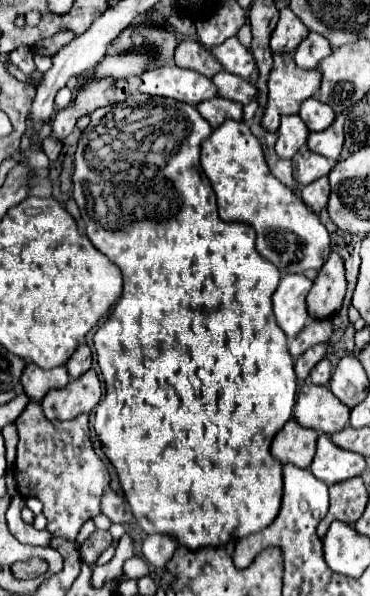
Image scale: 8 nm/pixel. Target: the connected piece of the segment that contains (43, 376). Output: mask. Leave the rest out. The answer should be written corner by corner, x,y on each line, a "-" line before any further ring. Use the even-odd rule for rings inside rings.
29,363
21,377
21,385
31,401
41,401
45,397
45,393
49,393
51,389
63,387
67,383
69,383
69,375
67,375
65,367
55,367
55,369
45,371
45,369
39,369
37,365

